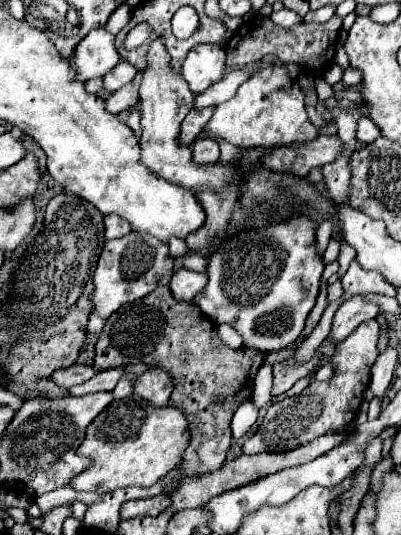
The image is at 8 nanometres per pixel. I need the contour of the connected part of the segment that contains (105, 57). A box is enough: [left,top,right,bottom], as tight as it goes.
[71,28,121,82]

